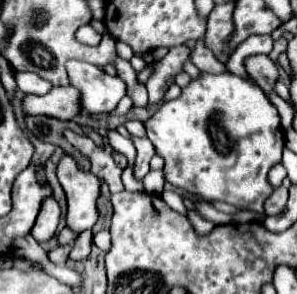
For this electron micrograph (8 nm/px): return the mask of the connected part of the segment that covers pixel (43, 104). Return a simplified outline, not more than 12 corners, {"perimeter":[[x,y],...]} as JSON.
{"perimeter":[[72,86],[52,88],[44,96],[26,94],[26,116],[44,114],[72,120],[80,114]]}

